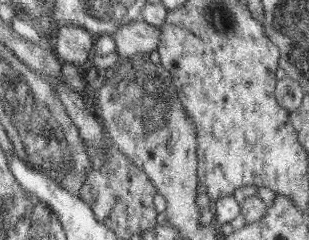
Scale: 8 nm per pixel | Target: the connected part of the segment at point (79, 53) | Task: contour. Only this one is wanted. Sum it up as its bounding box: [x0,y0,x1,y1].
[51,25,93,70]

